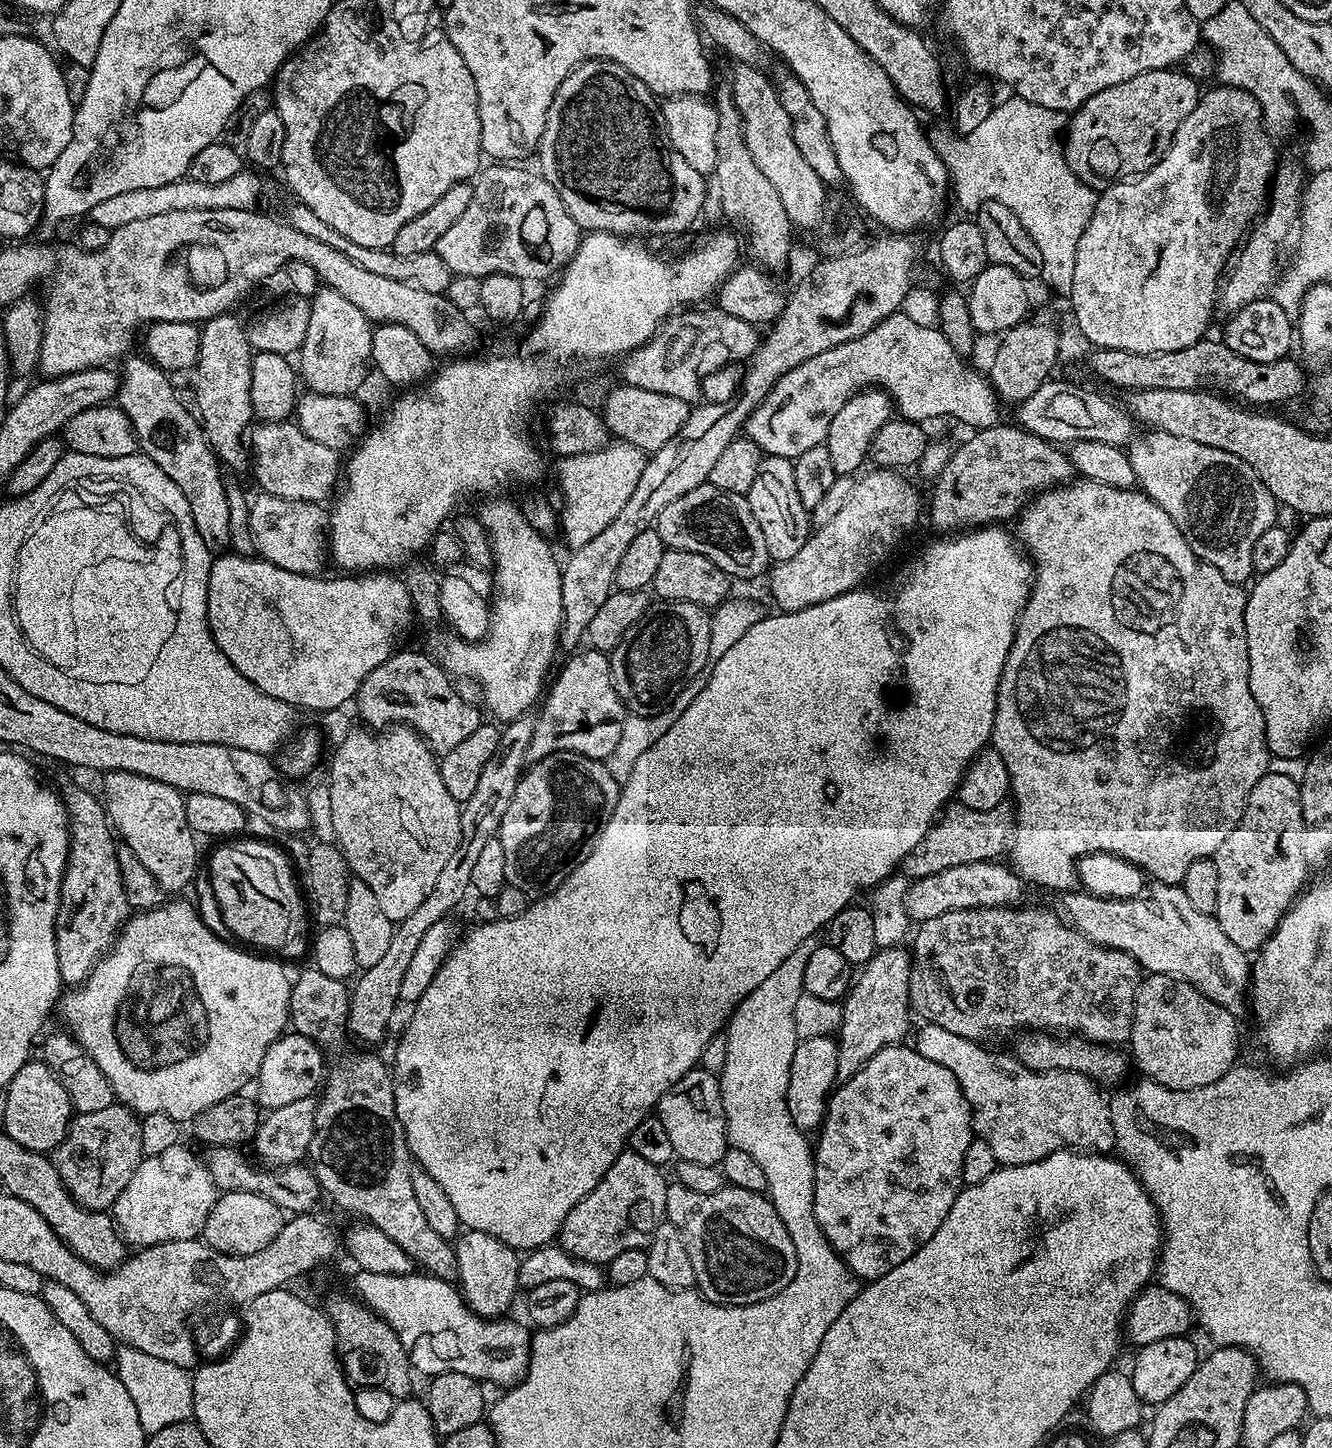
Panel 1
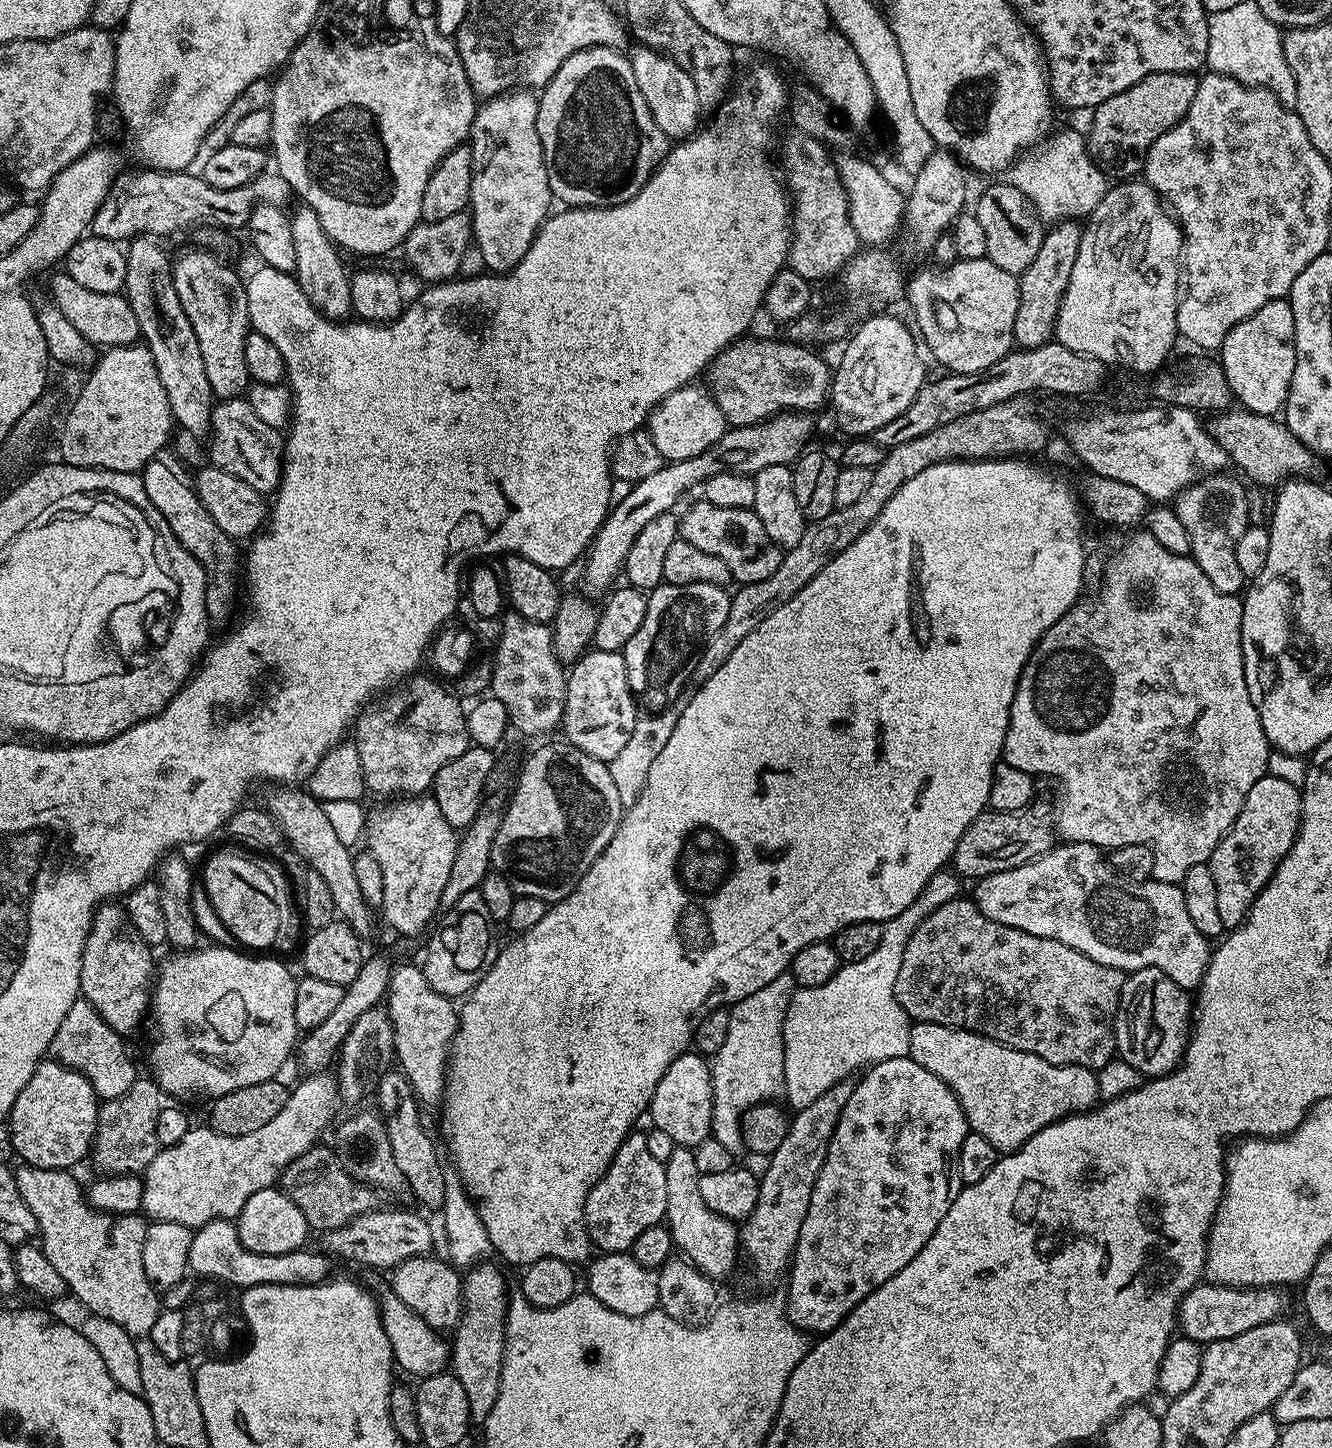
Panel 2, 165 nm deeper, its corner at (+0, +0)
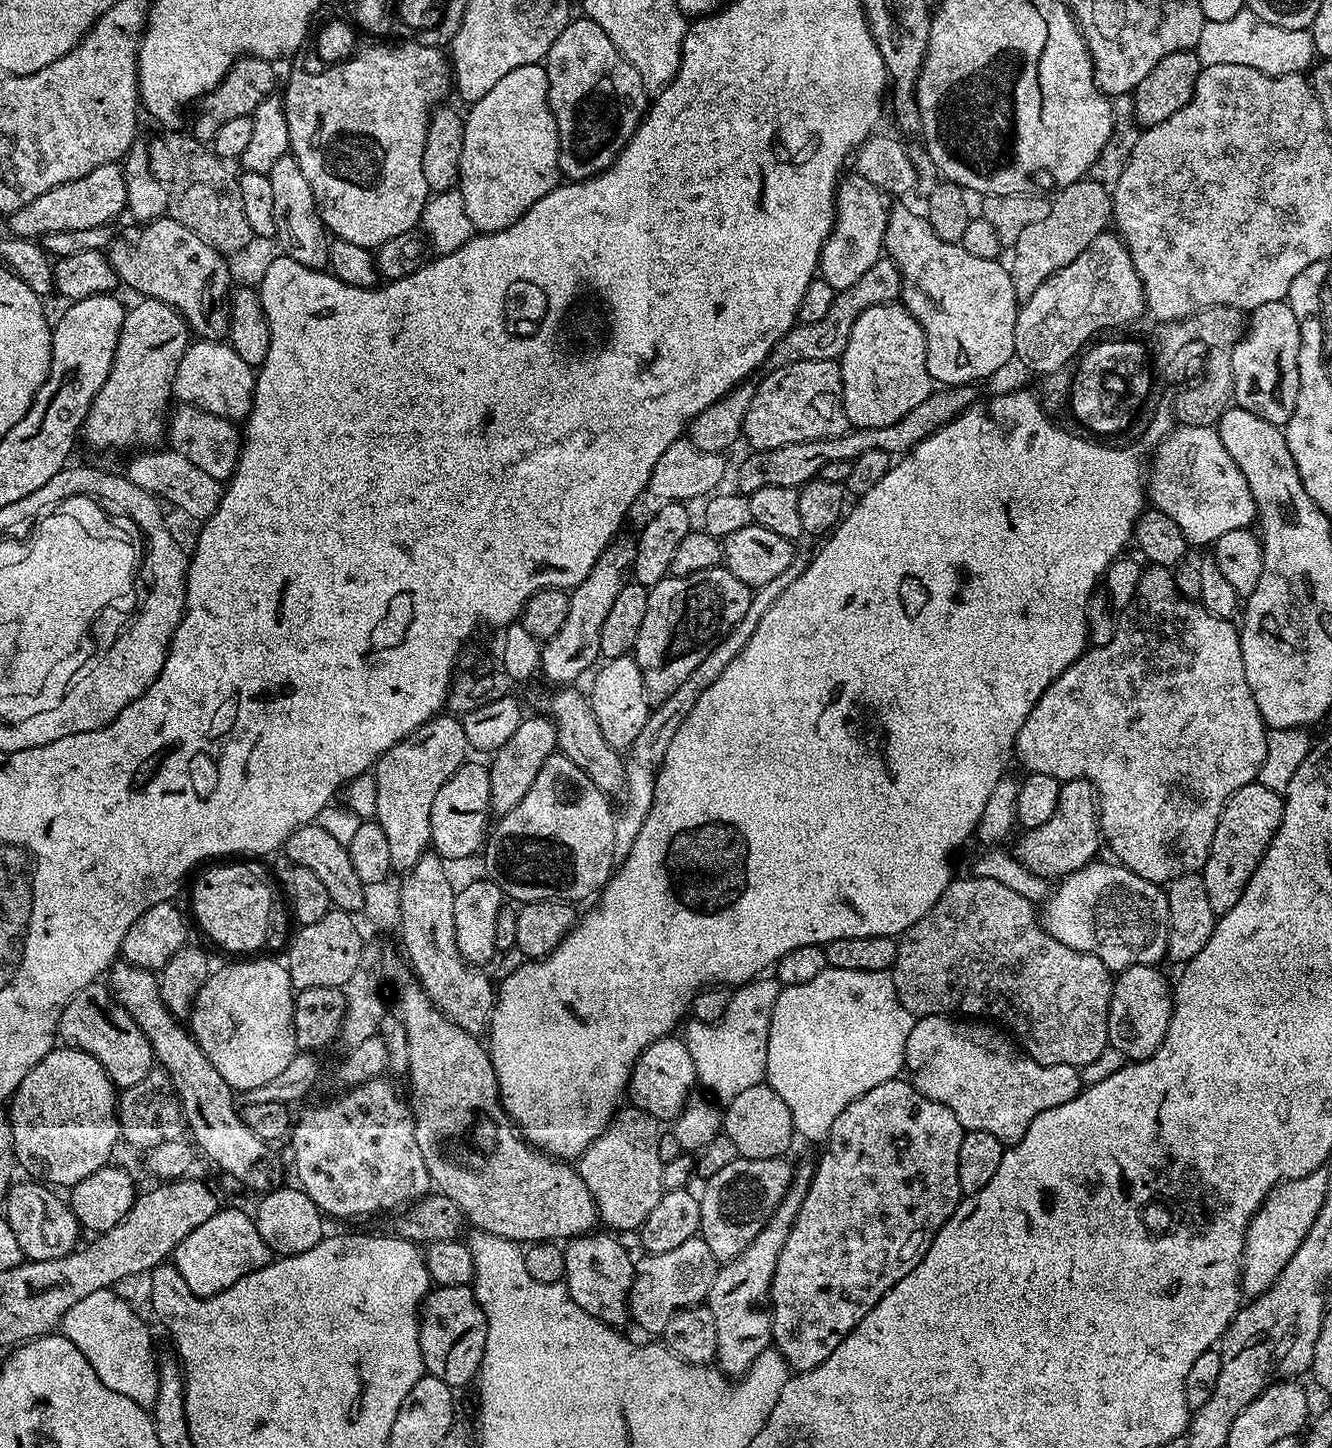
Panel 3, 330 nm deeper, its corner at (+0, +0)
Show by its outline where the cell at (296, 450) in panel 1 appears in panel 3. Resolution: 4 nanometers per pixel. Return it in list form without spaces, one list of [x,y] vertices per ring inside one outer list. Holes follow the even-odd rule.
[[[177,403],[166,420],[166,440],[171,451],[190,458],[190,462],[194,462],[198,470],[206,470],[210,478],[227,482],[236,472],[240,461],[242,432],[231,420],[210,414],[195,404]]]

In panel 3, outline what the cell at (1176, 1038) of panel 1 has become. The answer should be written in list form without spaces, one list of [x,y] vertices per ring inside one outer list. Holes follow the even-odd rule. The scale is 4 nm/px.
[[[1151,964],[1130,966],[1112,981],[1112,1001],[1108,1011],[1108,1042],[1122,1050],[1129,1061],[1145,1060],[1162,1046],[1172,1017],[1172,993],[1170,980]]]

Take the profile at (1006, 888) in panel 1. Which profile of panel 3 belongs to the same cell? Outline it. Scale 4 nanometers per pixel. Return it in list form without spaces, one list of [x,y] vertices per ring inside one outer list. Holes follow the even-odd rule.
[[[1093,862],[1074,870],[1051,889],[1050,895],[1042,904],[1042,923],[1044,929],[1058,942],[1074,950],[1094,954],[1113,973],[1119,974],[1125,968],[1139,964],[1159,965],[1168,955],[1168,919],[1170,906],[1168,893],[1161,885],[1150,882],[1119,862],[1100,864]]]

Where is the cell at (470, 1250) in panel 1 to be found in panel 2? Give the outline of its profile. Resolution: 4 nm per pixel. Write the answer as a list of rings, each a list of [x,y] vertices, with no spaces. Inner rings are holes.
[[[480,1262],[467,1269],[463,1277],[464,1313],[454,1329],[450,1340],[450,1371],[462,1382],[469,1403],[469,1421],[473,1425],[483,1425],[494,1402],[498,1402],[498,1386],[502,1382],[504,1365],[504,1323],[508,1317],[510,1291],[504,1276],[492,1264]]]

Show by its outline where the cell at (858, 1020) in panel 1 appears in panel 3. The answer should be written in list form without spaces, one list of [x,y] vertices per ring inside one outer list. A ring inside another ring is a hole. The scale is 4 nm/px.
[[[804,1160],[795,1165],[792,1184],[786,1190],[782,1202],[774,1210],[774,1214],[762,1226],[758,1238],[738,1254],[736,1260],[721,1263],[716,1270],[716,1277],[708,1291],[706,1306],[710,1314],[714,1314],[714,1326],[718,1330],[718,1346],[715,1363],[721,1372],[729,1378],[739,1378],[748,1371],[748,1367],[773,1343],[772,1314],[769,1296],[774,1278],[774,1266],[778,1266],[778,1254],[782,1254],[782,1246],[786,1246],[786,1238],[790,1238],[790,1230],[794,1226],[794,1218],[798,1218],[798,1210],[802,1210],[802,1198],[806,1198],[806,1190],[810,1190],[810,1182],[816,1173],[816,1164]]]

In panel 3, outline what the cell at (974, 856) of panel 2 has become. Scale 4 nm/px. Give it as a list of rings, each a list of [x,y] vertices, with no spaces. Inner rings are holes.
[[[1066,780],[1061,783],[1058,806],[1042,826],[1027,829],[1014,847],[1014,855],[1031,872],[1042,877],[1063,878],[1097,859],[1096,851],[1102,848],[1100,835],[1100,809],[1096,789],[1089,780]]]

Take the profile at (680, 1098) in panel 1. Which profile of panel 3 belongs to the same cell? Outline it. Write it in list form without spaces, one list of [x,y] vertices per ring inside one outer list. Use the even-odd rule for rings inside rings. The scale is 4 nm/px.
[[[675,1035],[664,1036],[649,1046],[638,1058],[632,1076],[628,1080],[627,1095],[632,1096],[631,1103],[650,1114],[655,1120],[672,1122],[683,1110],[690,1096],[693,1095],[698,1081],[694,1070],[694,1058],[686,1050],[683,1039]]]

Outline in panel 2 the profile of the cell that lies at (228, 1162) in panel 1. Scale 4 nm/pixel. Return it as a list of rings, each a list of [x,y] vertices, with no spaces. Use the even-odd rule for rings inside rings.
[[[331,1147],[311,1148],[290,1161],[282,1173],[282,1190],[302,1210],[302,1218],[306,1218],[309,1229],[317,1234],[338,1230],[377,1207],[377,1193],[349,1174]]]

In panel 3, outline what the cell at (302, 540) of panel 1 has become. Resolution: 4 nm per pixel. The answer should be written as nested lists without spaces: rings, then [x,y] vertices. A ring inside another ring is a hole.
[[[140,450],[133,456],[136,457],[129,462],[126,475],[130,482],[134,482],[134,486],[142,486],[165,505],[177,504],[186,515],[193,516],[196,522],[207,520],[214,514],[214,510],[218,510],[221,481],[210,478],[206,470],[198,470],[190,458],[171,450]]]

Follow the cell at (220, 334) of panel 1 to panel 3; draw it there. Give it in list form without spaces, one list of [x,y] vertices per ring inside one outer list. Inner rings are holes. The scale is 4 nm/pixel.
[[[168,215],[147,222],[132,222],[129,225],[129,228],[117,231],[113,235],[112,243],[106,249],[108,260],[116,271],[117,281],[123,287],[125,284],[126,287],[141,292],[139,294],[141,297],[171,304],[199,339],[223,341],[228,335],[230,307],[230,287],[228,288],[230,277],[226,256]]]

